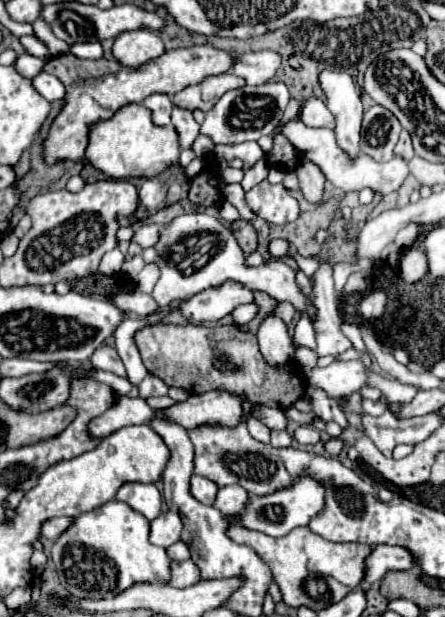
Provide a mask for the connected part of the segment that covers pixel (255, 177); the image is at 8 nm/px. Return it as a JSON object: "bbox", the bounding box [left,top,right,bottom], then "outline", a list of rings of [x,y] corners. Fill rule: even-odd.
{"bbox":[242,159,270,191],"outline":[[[260,159],[256,165],[252,165],[246,173],[244,173],[244,179],[242,179],[242,189],[244,191],[250,191],[254,185],[258,185],[260,181],[264,181],[268,177],[268,171],[270,171],[270,165],[266,159]]]}

